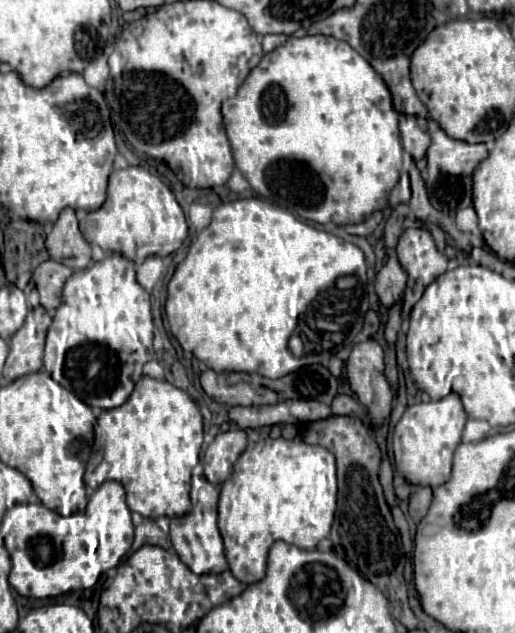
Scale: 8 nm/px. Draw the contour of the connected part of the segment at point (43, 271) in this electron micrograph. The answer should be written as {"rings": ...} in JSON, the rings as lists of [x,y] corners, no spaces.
{"rings":[[[53,259],[41,263],[35,273],[33,273],[33,281],[37,285],[37,291],[41,295],[41,305],[45,309],[57,309],[59,303],[61,303],[61,291],[63,291],[63,285],[67,281],[67,277],[71,275],[73,271],[63,265],[63,263],[57,263]]]}

